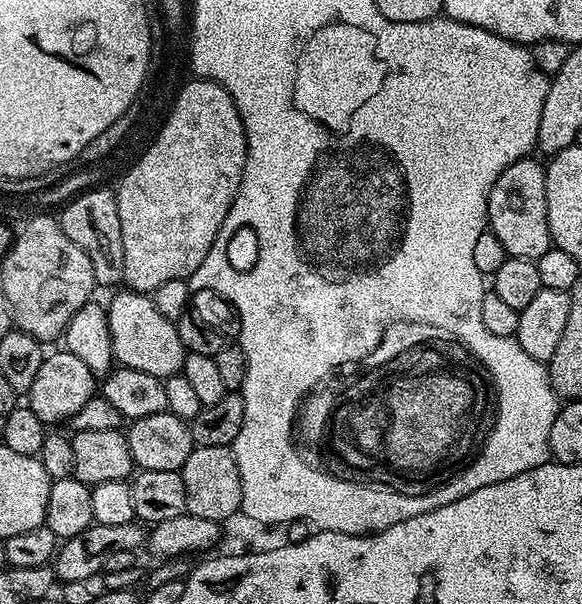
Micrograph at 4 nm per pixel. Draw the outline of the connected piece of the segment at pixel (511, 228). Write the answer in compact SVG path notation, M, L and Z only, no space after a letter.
M524 158L513 162L493 182L487 199L487 222L489 230L505 246L508 256L537 261L545 250L553 247L547 213L547 169L535 158Z

